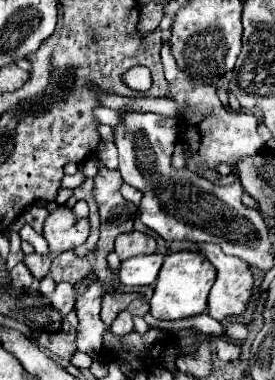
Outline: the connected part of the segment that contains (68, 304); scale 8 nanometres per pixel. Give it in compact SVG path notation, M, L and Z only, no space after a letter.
M60 283L56 287L56 291L50 295L50 301L52 301L52 307L56 311L60 311L62 315L70 313L74 309L74 289L70 287L70 283Z

